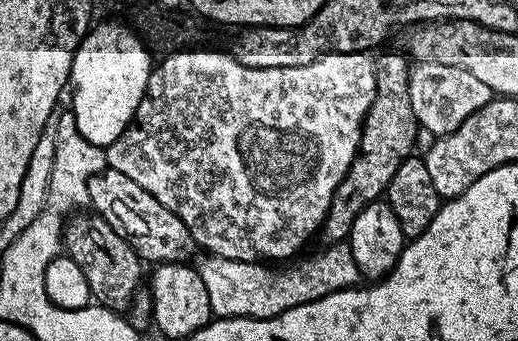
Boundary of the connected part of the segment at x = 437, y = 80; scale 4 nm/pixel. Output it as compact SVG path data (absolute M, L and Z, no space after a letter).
M418 61L409 68L408 74L410 76L408 91L414 116L419 128L425 134L427 131L430 137L447 135L460 129L460 125L464 125L464 121L468 121L468 117L472 117L476 109L484 109L484 105L488 105L491 99L495 98L494 91L488 89L484 81L472 77L468 69L460 69L456 65Z

